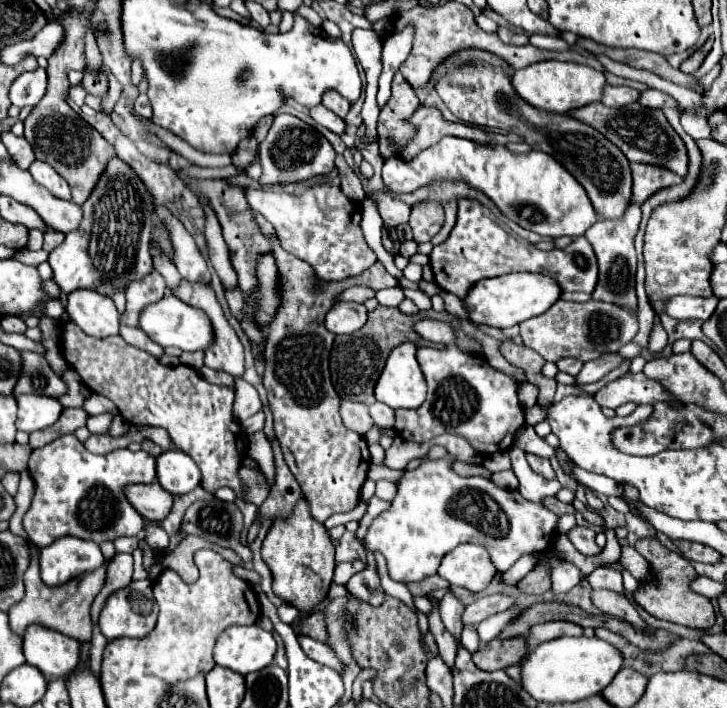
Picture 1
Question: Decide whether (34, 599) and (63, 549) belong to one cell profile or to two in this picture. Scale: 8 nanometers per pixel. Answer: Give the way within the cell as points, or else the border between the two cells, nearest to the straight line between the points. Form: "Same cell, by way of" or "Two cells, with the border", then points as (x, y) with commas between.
Two cells, with the border (38, 554), (40, 578), (49, 587), (61, 586), (68, 583), (71, 579), (77, 579), (77, 577), (85, 573), (96, 571), (106, 564)

